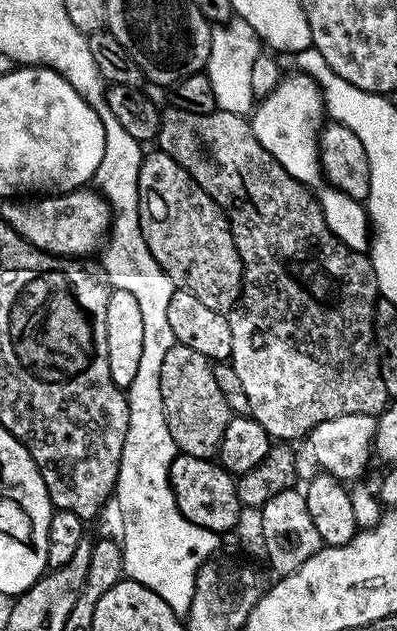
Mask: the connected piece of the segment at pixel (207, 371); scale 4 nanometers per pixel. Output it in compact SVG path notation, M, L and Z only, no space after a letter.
M175 343L163 359L163 371L159 371L167 431L171 431L178 450L187 455L212 458L220 450L223 431L227 431L231 410L215 383L213 366L214 362L199 355L199 351Z

